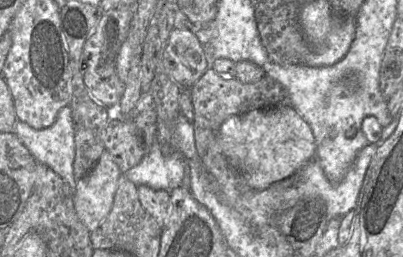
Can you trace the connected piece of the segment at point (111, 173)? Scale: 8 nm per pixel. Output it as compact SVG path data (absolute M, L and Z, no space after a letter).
M104 151L92 170L77 181L74 208L90 233L108 216L121 174L112 156Z

